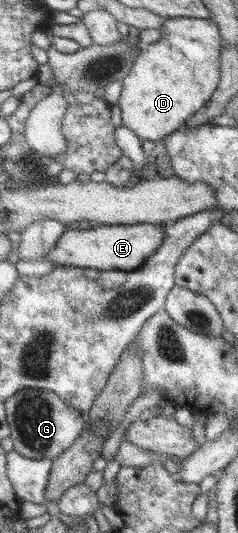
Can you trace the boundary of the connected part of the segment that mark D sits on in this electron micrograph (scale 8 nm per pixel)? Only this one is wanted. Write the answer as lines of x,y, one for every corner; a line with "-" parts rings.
176,17
162,20
160,39
140,49
131,69
121,80
121,91
117,99
121,124
132,131
141,141
162,141
170,133
182,127
183,123
208,101
219,81
219,52
221,40
217,26
210,19

